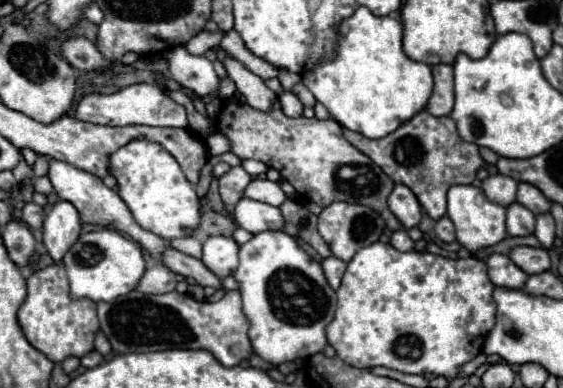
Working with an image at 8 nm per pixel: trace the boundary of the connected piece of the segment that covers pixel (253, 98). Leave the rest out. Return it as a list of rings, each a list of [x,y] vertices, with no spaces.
[[[227,57],[223,61],[225,69],[227,69],[227,75],[235,81],[237,85],[237,91],[245,97],[245,101],[259,109],[259,111],[267,111],[271,109],[273,101],[277,99],[277,95],[265,85],[265,81],[261,77],[257,77],[255,73],[251,73],[245,65],[241,65],[237,59],[233,57]]]

